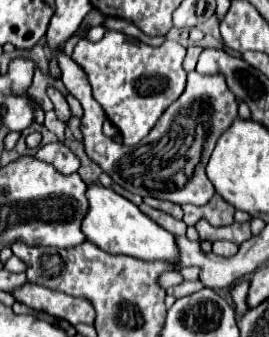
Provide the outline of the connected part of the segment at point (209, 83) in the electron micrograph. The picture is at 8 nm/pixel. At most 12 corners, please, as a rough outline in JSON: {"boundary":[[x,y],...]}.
{"boundary":[[60,53],[84,107],[84,151],[140,197],[204,205],[206,165],[238,117],[224,75],[188,73],[138,145],[102,133],[88,77]]}

